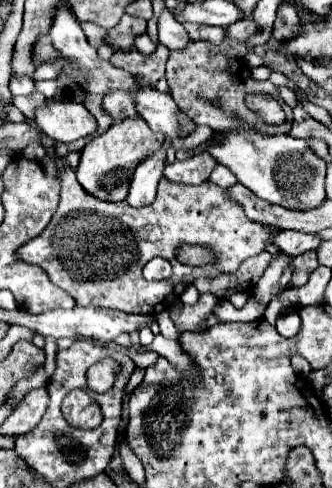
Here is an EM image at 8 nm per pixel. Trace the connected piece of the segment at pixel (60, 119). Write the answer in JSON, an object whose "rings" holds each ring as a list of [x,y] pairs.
{"rings":[[[46,101],[46,105],[36,111],[34,123],[48,137],[62,143],[94,135],[98,129],[94,115],[84,105],[74,101]]]}

